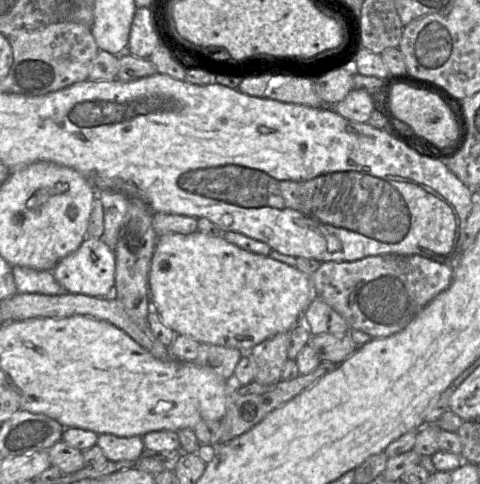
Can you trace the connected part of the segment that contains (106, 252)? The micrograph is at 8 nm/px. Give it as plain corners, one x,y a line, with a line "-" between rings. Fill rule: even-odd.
86,238
74,253
63,258
51,272
68,293
107,297
114,291
115,271
114,250
102,239

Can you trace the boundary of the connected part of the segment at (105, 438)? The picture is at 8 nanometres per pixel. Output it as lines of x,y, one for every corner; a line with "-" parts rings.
99,434
96,442
109,461
137,462
145,452
142,437
118,437

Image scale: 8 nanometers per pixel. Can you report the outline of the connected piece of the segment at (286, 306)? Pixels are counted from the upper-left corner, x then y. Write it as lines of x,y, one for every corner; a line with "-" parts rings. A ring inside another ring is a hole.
201,231
191,234
170,233
158,237
149,271
149,301
159,315
161,321
176,335
190,337
200,344
212,344
239,349
242,353
248,353
257,344
280,333
290,332
298,323
302,322
302,315
310,305
314,297
314,289
310,277
301,272
295,266
277,261
269,256
263,256
246,251
222,237
210,236

